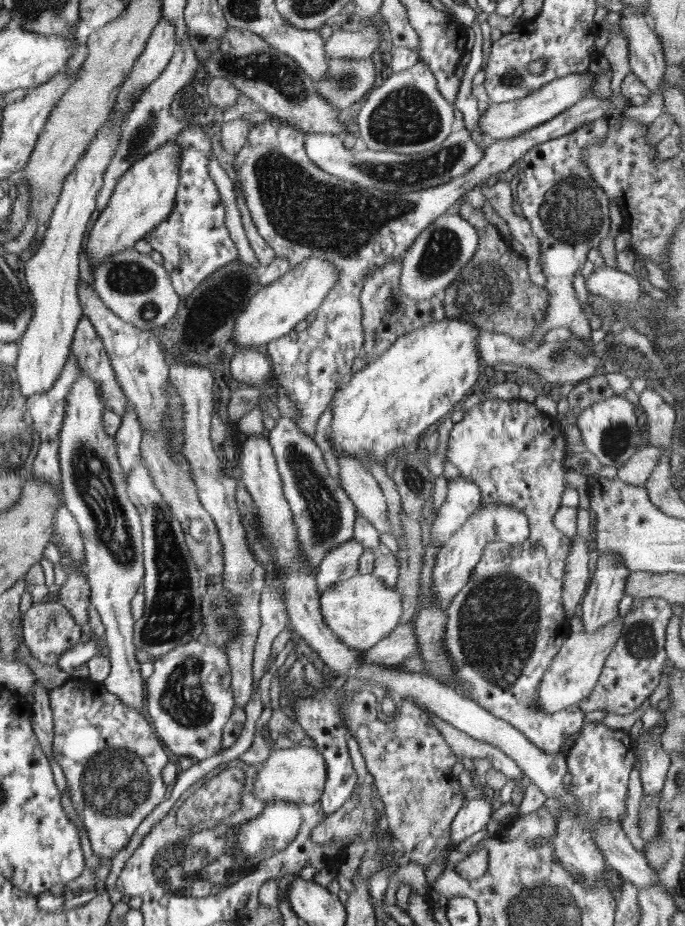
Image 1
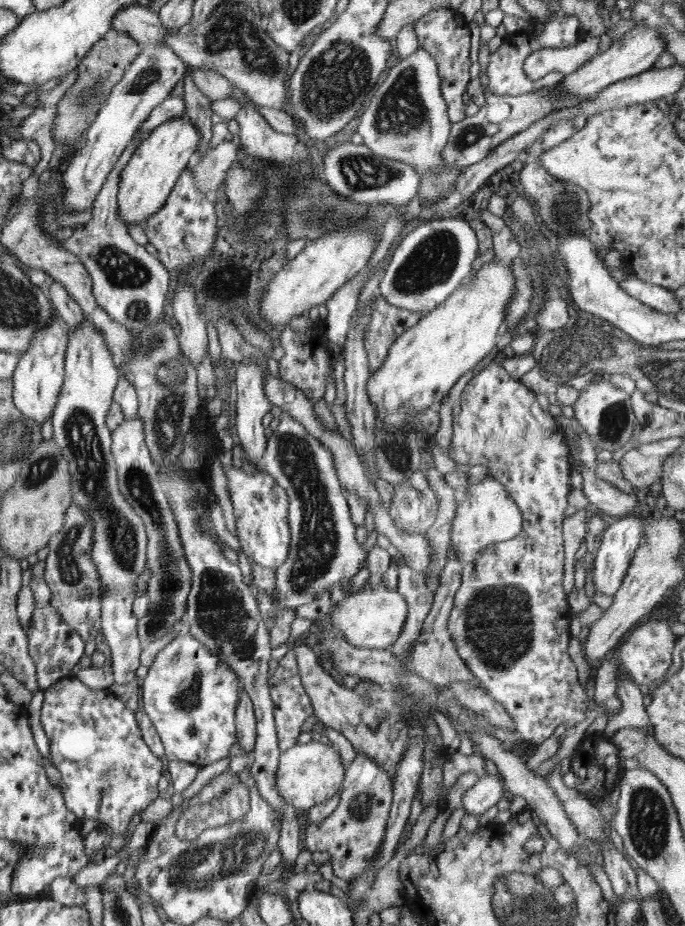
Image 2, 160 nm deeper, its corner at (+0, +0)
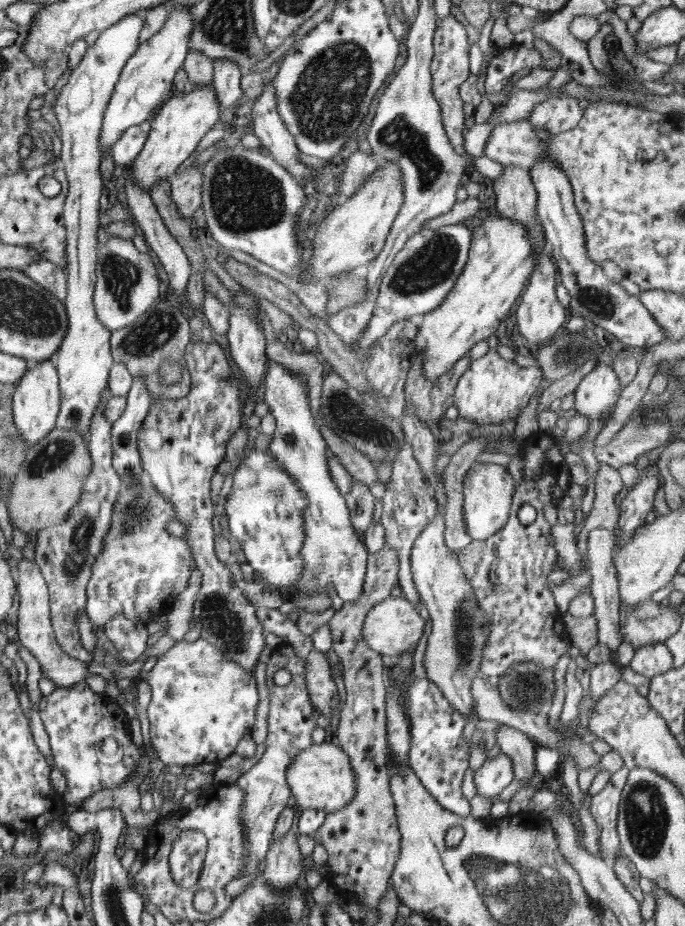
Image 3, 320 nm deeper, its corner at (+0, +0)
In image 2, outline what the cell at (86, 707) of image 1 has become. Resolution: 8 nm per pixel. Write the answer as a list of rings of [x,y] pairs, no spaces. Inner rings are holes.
[[[76,676],[61,678],[44,690],[40,720],[50,739],[50,761],[62,775],[61,788],[66,805],[79,819],[91,818],[114,834],[123,834],[134,814],[141,814],[159,796],[158,780],[162,774],[162,760],[146,745],[132,712],[112,691],[92,689]]]

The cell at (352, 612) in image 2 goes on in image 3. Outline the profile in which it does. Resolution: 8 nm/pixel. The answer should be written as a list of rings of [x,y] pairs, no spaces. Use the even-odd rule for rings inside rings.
[[[390,595],[367,612],[363,622],[363,639],[374,652],[378,652],[385,659],[390,659],[416,648],[420,638],[424,636],[424,626],[424,618],[413,602],[404,596],[393,597]]]

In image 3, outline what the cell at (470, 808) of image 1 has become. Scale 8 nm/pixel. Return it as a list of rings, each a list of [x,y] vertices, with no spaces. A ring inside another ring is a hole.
[[[500,751],[493,752],[474,774],[477,794],[497,800],[499,794],[513,780],[512,760]]]

